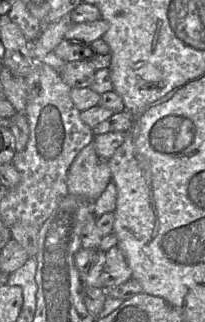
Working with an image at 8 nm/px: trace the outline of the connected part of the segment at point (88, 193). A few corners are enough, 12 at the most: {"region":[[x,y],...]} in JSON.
{"region":[[93,141],[67,173],[69,194],[92,203],[111,181]]}

